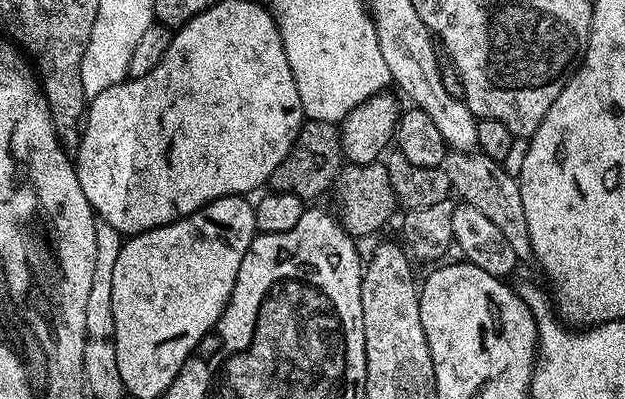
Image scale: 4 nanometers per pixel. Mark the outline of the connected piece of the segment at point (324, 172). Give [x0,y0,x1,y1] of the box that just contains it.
[268,119,342,202]

